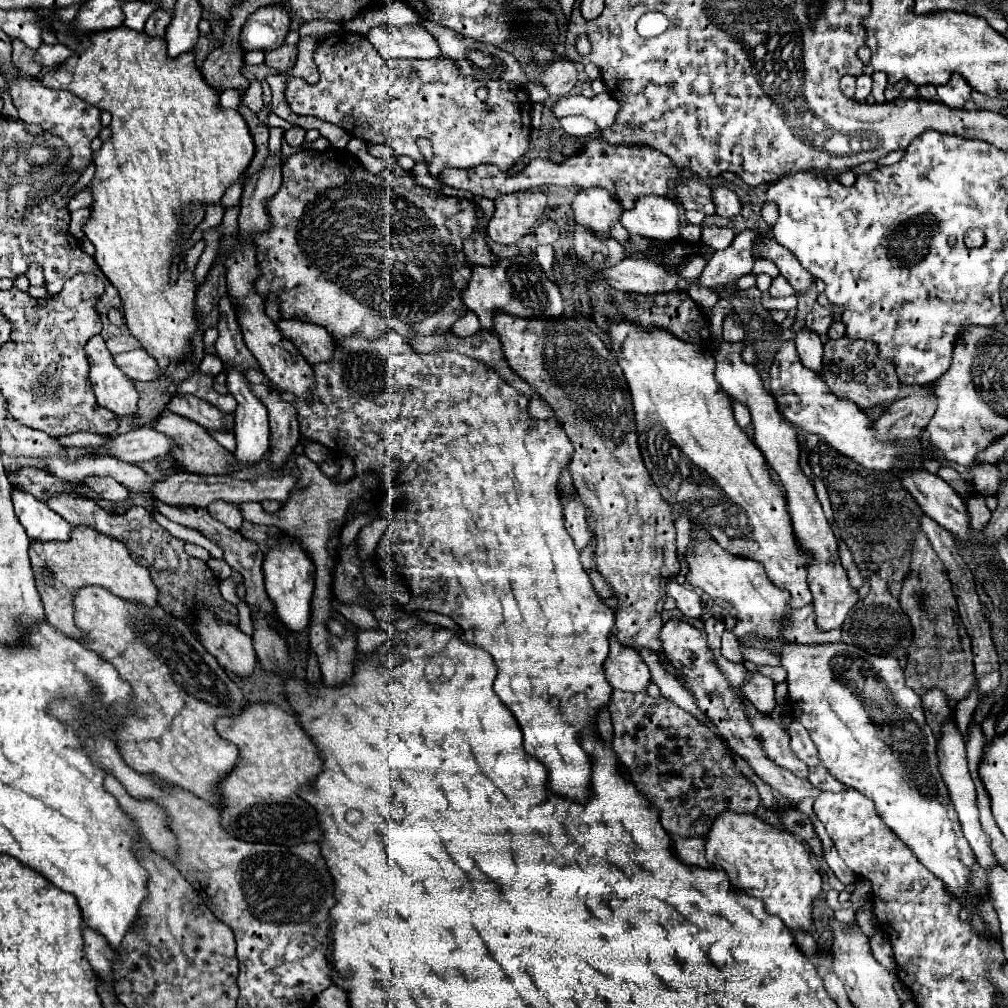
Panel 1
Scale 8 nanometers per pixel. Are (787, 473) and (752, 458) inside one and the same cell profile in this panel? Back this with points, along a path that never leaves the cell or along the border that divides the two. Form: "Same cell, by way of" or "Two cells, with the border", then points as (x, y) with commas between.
Two cells, with the border (752, 437), (758, 449), (764, 454), (771, 470), (773, 470), (774, 477), (779, 480), (786, 492), (787, 504), (789, 505), (796, 539), (807, 551)

